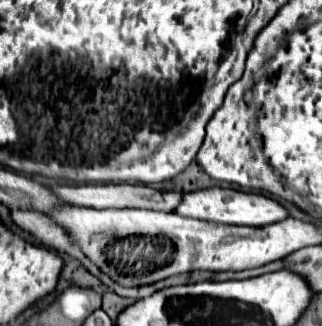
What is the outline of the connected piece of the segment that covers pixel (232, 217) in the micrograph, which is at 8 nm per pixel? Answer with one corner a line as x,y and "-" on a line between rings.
221,187
201,189
197,193
185,193
183,203
177,207
177,213
185,217
203,219
203,221
213,221
213,223
253,225
253,227
263,227
263,225
271,225
271,223
287,219
287,209
271,197
257,195
257,193
243,193
235,189
221,189

